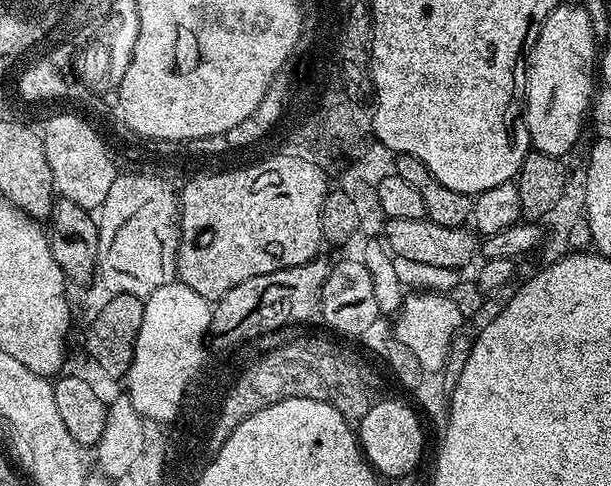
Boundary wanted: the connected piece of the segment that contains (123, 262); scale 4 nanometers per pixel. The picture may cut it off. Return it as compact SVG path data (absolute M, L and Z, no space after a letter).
M132 177L113 182L102 208L98 209L99 252L97 276L103 279L108 293L148 297L161 286L174 284L179 267L179 228L175 225L175 200L164 184L157 180Z

